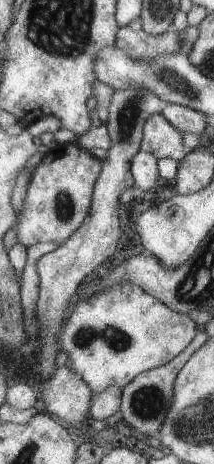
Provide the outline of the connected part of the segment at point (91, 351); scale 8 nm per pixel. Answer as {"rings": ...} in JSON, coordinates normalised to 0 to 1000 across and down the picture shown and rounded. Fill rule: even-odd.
{"rings":[[[565,608],[416,644],[336,655],[322,683],[304,685],[285,711],[266,718],[266,733],[276,754],[313,763],[318,791],[421,832],[439,849],[514,830],[542,830],[570,841],[579,830],[598,830],[659,802],[804,778],[827,763],[869,754],[916,720],[916,696],[874,675],[794,668],[771,653],[682,634],[682,627],[626,610]]]}

